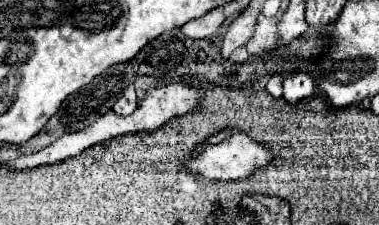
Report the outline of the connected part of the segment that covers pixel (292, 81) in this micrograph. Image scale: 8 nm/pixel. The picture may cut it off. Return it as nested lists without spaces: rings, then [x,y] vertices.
[[[290,73],[288,77],[284,77],[284,99],[290,103],[310,97],[314,95],[314,91],[316,85],[312,77],[308,77],[308,73]]]

